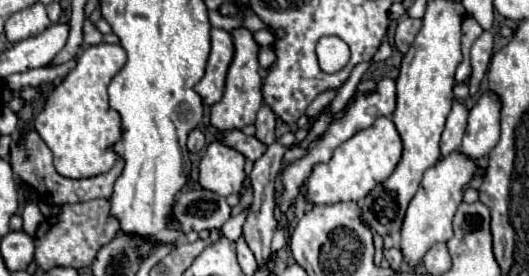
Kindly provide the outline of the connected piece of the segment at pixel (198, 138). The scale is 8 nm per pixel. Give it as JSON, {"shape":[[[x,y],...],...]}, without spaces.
{"shape":[[[192,129],[188,135],[188,151],[198,153],[204,147],[204,133],[200,129]]]}

